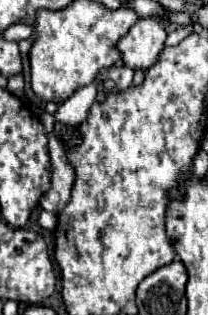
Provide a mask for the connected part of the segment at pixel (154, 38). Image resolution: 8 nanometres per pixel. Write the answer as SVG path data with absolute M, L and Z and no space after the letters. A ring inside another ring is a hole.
M147 17L139 19L131 31L115 43L123 63L131 69L147 71L155 61L159 61L159 53L165 47L165 27L159 19Z

